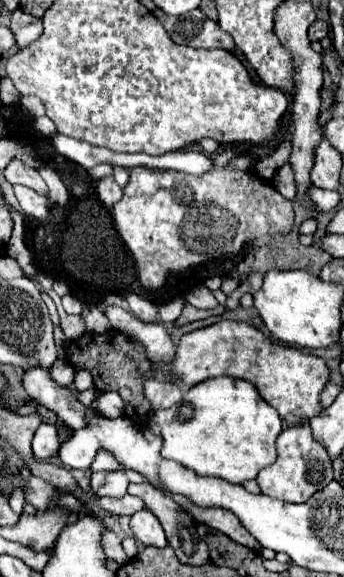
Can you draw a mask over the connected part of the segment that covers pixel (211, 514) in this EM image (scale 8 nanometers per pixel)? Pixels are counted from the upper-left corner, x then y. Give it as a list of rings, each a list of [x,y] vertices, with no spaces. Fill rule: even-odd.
[[[158,486],[158,488],[160,488],[160,492],[162,492],[164,496],[176,500],[184,510],[188,510],[188,512],[194,516],[194,520],[198,520],[198,522],[202,522],[202,524],[208,524],[208,526],[214,528],[214,530],[224,532],[226,536],[230,536],[234,542],[240,542],[242,546],[248,546],[248,548],[252,548],[252,550],[256,550],[256,552],[262,550],[260,542],[256,542],[256,538],[252,538],[252,534],[248,534],[248,532],[244,530],[244,526],[240,526],[238,518],[236,518],[234,514],[230,514],[228,510],[218,510],[218,508],[208,508],[208,510],[204,510],[204,508],[200,508],[200,506],[192,506],[192,502],[188,502],[186,498],[182,498],[182,496],[178,496],[178,494],[170,494],[170,490],[164,490],[162,486]]]

